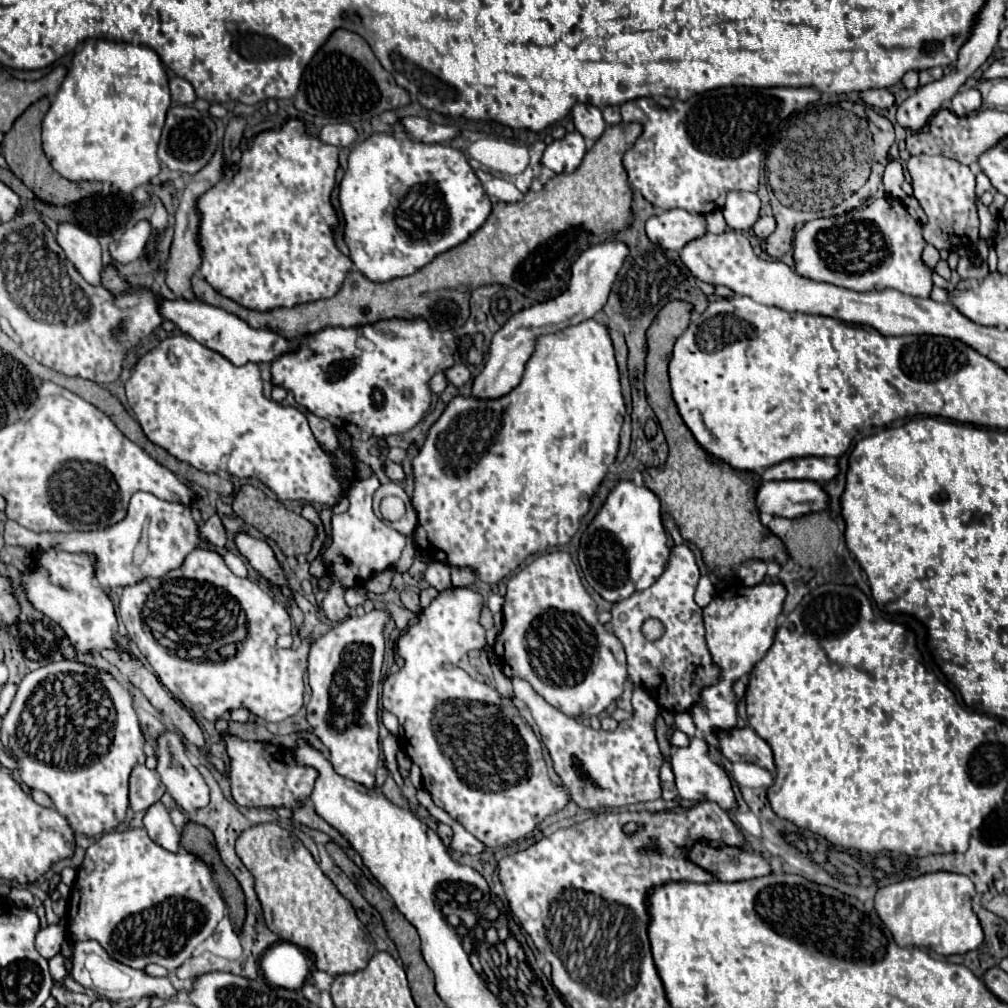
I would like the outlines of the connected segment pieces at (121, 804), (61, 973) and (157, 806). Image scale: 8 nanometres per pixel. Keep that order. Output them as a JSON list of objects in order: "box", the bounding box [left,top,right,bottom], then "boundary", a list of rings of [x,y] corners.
[{"box":[1,659,145,837],"boundary":[[[67,659],[31,671],[21,681],[15,701],[3,717],[1,739],[5,749],[15,755],[23,783],[49,795],[55,809],[69,821],[75,833],[89,837],[103,835],[125,819],[129,807],[129,775],[135,765],[145,763],[145,739],[131,695],[109,673]]]},{"box":[49,951,67,983],"boundary":[[[61,951],[55,957],[49,959],[49,971],[51,971],[53,979],[59,981],[59,983],[67,977],[67,971],[65,971],[65,965],[63,963],[65,963],[65,959],[63,959],[63,953]]]},{"box":[143,801,179,853],"boundary":[[[159,801],[159,803],[153,803],[145,817],[143,817],[143,827],[147,831],[147,835],[161,847],[165,847],[167,851],[175,853],[179,851],[179,831],[175,829],[175,825],[171,823],[171,817],[169,817],[169,811],[165,809],[165,805]]]}]

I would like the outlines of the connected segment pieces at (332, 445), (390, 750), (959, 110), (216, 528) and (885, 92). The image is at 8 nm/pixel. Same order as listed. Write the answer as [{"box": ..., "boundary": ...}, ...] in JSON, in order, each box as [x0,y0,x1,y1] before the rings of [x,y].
[{"box":[307,411,337,451],"boundary":[[[307,411],[307,419],[309,426],[315,439],[323,445],[325,451],[335,451],[337,449],[336,430],[327,419],[319,419],[317,415],[313,415],[311,411]]]},{"box":[381,733,403,787],"boundary":[[[389,733],[383,741],[381,741],[381,747],[383,747],[383,753],[385,753],[385,765],[397,783],[399,787],[403,786],[403,778],[399,773],[398,764],[396,761],[396,753],[397,749],[399,749],[399,743],[397,743],[397,739]]]},{"box":[951,89,983,115],"boundary":[[[961,89],[953,99],[951,99],[951,109],[957,115],[967,115],[971,111],[977,111],[983,105],[983,97],[977,89]]]},{"box":[201,515,227,547],"boundary":[[[213,515],[209,521],[203,523],[201,533],[203,533],[205,539],[209,539],[209,541],[211,541],[213,545],[217,545],[217,547],[223,547],[225,541],[227,541],[227,533],[225,533],[223,521],[221,521],[217,515]]]},{"box":[859,89,895,109],"boundary":[[[871,89],[871,91],[861,91],[859,99],[863,103],[867,103],[869,107],[877,107],[877,109],[889,109],[895,105],[895,97],[889,89]]]}]

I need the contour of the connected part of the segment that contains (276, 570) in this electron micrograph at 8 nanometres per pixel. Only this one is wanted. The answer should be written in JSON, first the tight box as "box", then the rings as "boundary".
{"box":[235,533,285,585],"boundary":[[[245,533],[237,535],[235,539],[239,551],[247,557],[249,565],[257,571],[261,571],[263,577],[267,577],[269,581],[273,583],[279,583],[279,585],[285,585],[285,577],[283,577],[283,571],[281,571],[281,565],[277,563],[271,547],[265,543],[265,541],[259,541],[259,539],[253,539]]]}

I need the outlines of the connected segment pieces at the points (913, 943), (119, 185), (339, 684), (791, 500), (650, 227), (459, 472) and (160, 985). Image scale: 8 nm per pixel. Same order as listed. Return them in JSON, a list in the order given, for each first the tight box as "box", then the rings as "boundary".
[{"box":[875,873,983,955],"boundary":[[[927,873],[887,885],[875,893],[875,909],[899,947],[931,947],[941,955],[967,953],[983,943],[983,929],[971,909],[975,885],[965,875]]]},{"box":[43,39,171,195],"boundary":[[[87,39],[81,49],[77,51],[75,59],[73,59],[73,67],[69,69],[63,85],[57,91],[55,101],[51,103],[45,119],[43,119],[43,151],[47,155],[47,159],[51,161],[51,167],[63,175],[69,181],[107,181],[113,190],[123,194],[130,195],[135,187],[149,183],[155,175],[159,175],[159,159],[157,159],[157,145],[159,145],[159,137],[161,137],[161,129],[165,123],[165,113],[169,109],[171,97],[169,97],[169,87],[167,87],[167,75],[165,69],[161,65],[159,55],[155,55],[153,49],[143,47],[143,45],[131,45],[131,43],[115,43],[115,41],[107,41],[107,39]]]},{"box":[307,611,389,789],"boundary":[[[371,611],[363,617],[347,617],[341,623],[335,623],[325,635],[321,635],[309,649],[309,687],[311,687],[311,701],[307,703],[307,721],[313,727],[313,733],[325,743],[329,749],[329,761],[335,771],[367,789],[377,789],[375,783],[375,769],[379,763],[379,711],[377,711],[377,697],[379,697],[379,679],[381,679],[381,663],[385,651],[383,627],[389,619],[385,611]]]},{"box":[757,481,829,519],"boundary":[[[767,481],[759,487],[757,507],[761,513],[795,519],[829,507],[829,497],[819,483]]]},{"box":[645,209,705,251],"boundary":[[[669,209],[649,217],[645,231],[647,237],[653,243],[659,243],[663,249],[681,251],[689,241],[705,233],[705,217],[691,215],[683,209]]]},{"box":[411,319,623,583],"boundary":[[[593,319],[583,321],[573,327],[565,327],[563,331],[557,331],[555,335],[541,335],[535,341],[535,351],[531,355],[531,365],[525,365],[525,373],[521,377],[521,383],[507,395],[499,399],[477,399],[477,397],[463,397],[457,395],[449,401],[441,417],[429,427],[427,439],[419,453],[413,457],[413,497],[411,505],[417,511],[417,527],[415,527],[415,547],[449,567],[459,569],[471,569],[475,577],[483,583],[499,583],[505,579],[511,571],[515,571],[529,555],[545,551],[549,547],[565,545],[571,541],[571,537],[579,529],[581,517],[589,511],[591,499],[597,493],[601,481],[605,479],[609,467],[613,465],[617,451],[619,451],[619,431],[623,423],[623,397],[621,397],[621,385],[619,385],[619,373],[615,363],[615,353],[611,345],[611,337],[607,333],[605,325],[595,323]]]},{"box":[73,941,179,1001],"boundary":[[[83,941],[83,943],[75,943],[75,951],[73,951],[73,979],[111,999],[111,1001],[139,1001],[143,997],[161,997],[161,999],[171,999],[179,993],[179,989],[167,979],[167,977],[151,977],[145,971],[137,971],[131,969],[115,959],[111,959],[107,955],[107,951],[97,943],[97,941]]]}]

